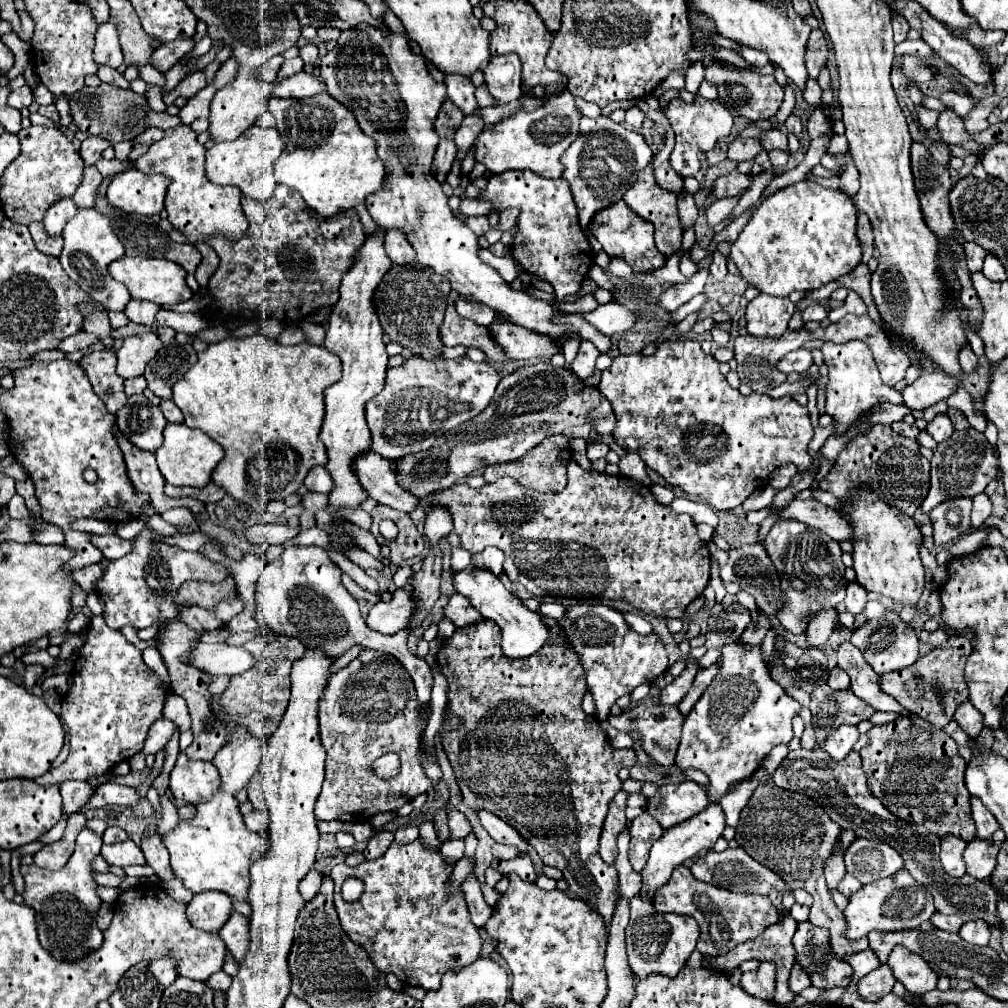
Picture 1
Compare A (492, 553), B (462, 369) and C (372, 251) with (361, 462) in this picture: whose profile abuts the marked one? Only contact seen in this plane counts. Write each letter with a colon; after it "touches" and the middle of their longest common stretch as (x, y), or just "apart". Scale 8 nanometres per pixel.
A: apart
B: touches (380, 455)
C: touches (355, 473)

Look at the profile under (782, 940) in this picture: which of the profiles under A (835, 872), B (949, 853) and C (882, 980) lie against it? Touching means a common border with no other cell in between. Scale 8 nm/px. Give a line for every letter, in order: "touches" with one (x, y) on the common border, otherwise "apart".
A: apart
B: apart
C: apart

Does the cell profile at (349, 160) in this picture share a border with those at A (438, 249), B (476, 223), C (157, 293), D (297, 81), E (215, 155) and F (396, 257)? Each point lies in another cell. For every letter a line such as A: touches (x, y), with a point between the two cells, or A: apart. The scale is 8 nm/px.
A: touches (365, 134)
B: apart
C: apart
D: touches (298, 98)
E: touches (279, 155)
F: apart

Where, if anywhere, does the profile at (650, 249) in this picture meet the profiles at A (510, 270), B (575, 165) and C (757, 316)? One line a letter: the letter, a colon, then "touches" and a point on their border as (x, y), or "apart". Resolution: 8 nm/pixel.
A: apart
B: touches (601, 209)
C: apart

